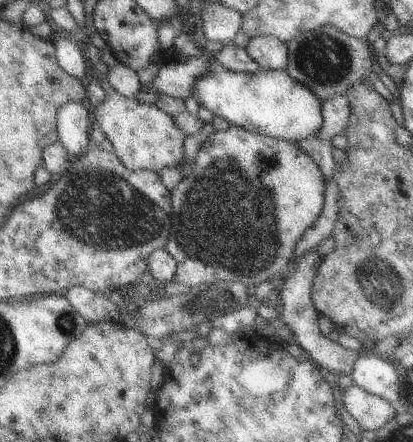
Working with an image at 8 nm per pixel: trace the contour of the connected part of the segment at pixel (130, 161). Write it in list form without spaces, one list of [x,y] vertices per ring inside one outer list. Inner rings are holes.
[[[112,93],[100,102],[91,114],[94,125],[101,127],[106,137],[113,143],[115,154],[132,171],[150,170],[157,174],[178,164],[184,164],[185,133],[155,103],[141,102],[138,98]]]

